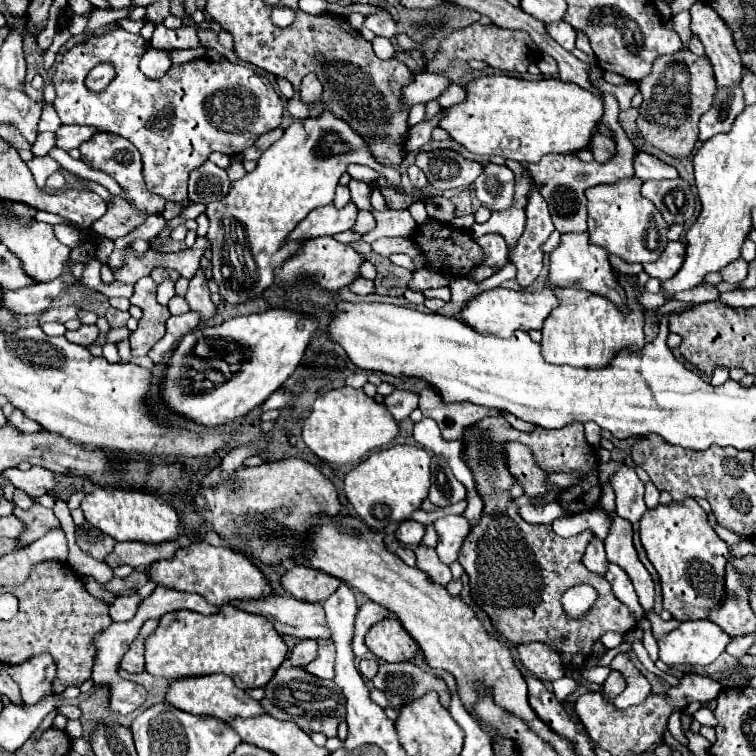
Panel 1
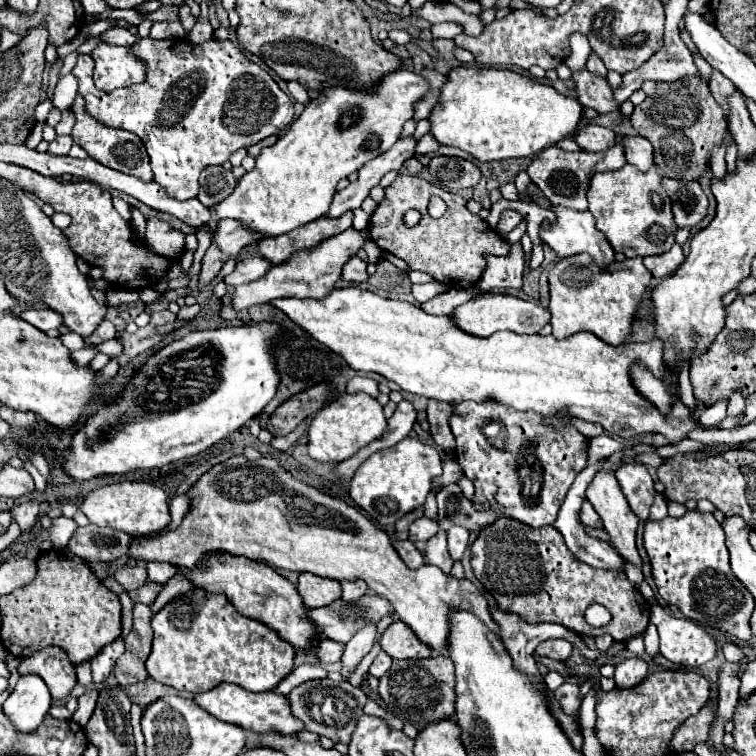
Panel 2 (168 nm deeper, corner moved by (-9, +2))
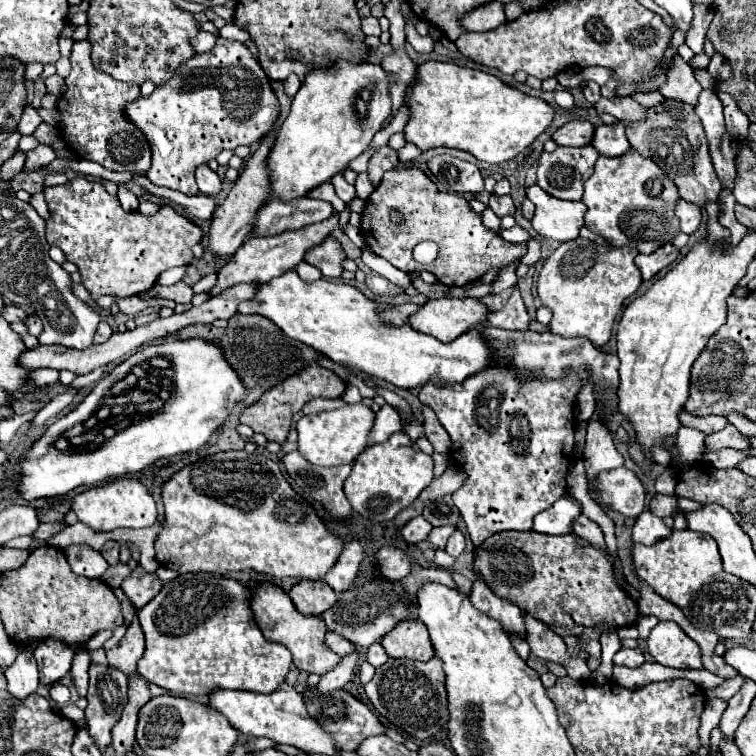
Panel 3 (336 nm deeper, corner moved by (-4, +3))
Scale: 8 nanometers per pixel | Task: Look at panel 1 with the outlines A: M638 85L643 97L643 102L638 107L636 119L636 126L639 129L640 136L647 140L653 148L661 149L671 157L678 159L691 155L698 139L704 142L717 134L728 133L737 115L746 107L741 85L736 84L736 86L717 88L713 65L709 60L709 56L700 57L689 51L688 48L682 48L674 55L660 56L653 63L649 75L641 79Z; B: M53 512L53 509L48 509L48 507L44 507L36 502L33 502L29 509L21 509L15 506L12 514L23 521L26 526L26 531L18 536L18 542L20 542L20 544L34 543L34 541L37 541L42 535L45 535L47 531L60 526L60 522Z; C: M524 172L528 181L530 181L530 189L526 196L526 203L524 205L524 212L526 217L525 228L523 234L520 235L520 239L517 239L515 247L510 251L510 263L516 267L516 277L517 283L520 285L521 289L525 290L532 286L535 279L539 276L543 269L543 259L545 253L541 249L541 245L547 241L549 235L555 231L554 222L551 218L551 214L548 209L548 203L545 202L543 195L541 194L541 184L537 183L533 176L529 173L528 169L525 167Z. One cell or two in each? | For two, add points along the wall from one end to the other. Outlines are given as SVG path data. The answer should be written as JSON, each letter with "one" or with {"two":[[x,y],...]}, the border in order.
{"A":{"two":[[718,88],[714,92],[712,104],[699,118],[697,123],[698,138]]},"B":"one","C":"one"}

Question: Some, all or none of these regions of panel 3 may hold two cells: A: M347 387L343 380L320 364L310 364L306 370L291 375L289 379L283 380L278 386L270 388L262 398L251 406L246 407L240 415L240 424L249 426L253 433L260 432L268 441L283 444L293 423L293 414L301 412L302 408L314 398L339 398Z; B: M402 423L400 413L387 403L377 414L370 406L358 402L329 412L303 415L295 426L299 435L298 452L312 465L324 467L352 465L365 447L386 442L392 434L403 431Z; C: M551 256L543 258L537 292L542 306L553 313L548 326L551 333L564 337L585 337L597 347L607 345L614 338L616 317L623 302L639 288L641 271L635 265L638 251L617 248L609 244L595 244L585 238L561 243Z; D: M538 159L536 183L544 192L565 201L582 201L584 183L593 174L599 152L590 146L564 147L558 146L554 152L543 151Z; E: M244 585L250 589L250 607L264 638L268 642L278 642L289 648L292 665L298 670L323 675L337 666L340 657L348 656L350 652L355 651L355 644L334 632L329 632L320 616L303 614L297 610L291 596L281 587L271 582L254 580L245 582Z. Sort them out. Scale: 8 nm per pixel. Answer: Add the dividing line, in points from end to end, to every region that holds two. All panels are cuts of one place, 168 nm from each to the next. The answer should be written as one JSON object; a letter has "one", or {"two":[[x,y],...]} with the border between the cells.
{"A":"one","B":{"two":[[376,414],[367,435],[368,445]]},"C":"one","D":"one","E":{"two":[[328,631],[324,635],[324,643],[339,657]]}}

